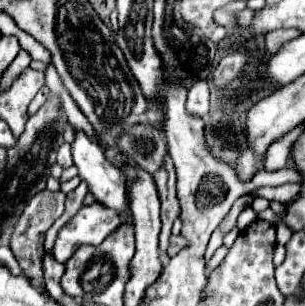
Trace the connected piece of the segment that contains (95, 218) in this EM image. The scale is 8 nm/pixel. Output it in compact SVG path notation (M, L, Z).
M103 204L83 206L57 234L55 240L55 258L57 262L69 260L69 256L81 244L99 246L121 222L117 210L109 210Z

